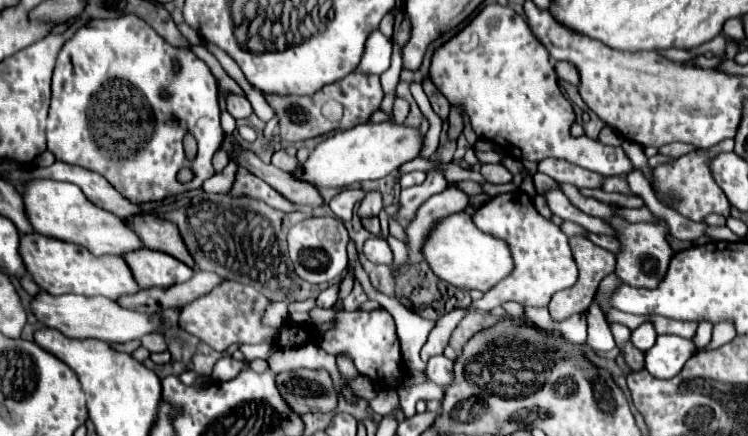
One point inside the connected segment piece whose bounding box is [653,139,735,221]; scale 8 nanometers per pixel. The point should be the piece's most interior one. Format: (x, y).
(689, 178)

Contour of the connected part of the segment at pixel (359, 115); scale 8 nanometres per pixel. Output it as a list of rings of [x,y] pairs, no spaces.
[[[351,73],[345,79],[325,85],[311,97],[283,97],[283,95],[265,95],[269,105],[279,117],[279,131],[285,141],[305,141],[335,129],[349,129],[359,123],[367,123],[369,117],[379,109],[383,101],[383,89],[377,75]]]

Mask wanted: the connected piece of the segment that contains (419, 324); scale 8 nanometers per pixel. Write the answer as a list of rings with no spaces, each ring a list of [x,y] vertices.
[[[353,241],[349,243],[347,247],[349,251],[349,259],[353,261],[353,267],[355,267],[355,277],[357,281],[361,281],[363,289],[367,291],[367,295],[375,301],[379,301],[383,305],[383,309],[387,309],[391,313],[391,317],[395,319],[395,325],[397,325],[397,335],[399,335],[399,343],[401,343],[401,355],[403,355],[403,361],[407,365],[407,369],[417,369],[417,371],[423,371],[425,369],[425,363],[421,361],[419,357],[419,351],[421,347],[425,345],[427,341],[427,335],[429,331],[433,329],[433,321],[423,319],[419,317],[417,313],[409,311],[405,305],[401,305],[397,299],[393,297],[387,297],[379,291],[375,291],[369,283],[369,277],[365,275],[361,263],[357,263],[357,251],[355,251],[355,245]]]

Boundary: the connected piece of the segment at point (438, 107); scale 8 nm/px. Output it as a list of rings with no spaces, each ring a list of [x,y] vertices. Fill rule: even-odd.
[[[423,81],[423,89],[425,89],[425,93],[427,93],[429,101],[431,101],[433,111],[435,111],[443,121],[447,121],[447,115],[449,115],[449,101],[439,93],[439,89],[437,89],[431,81]]]

